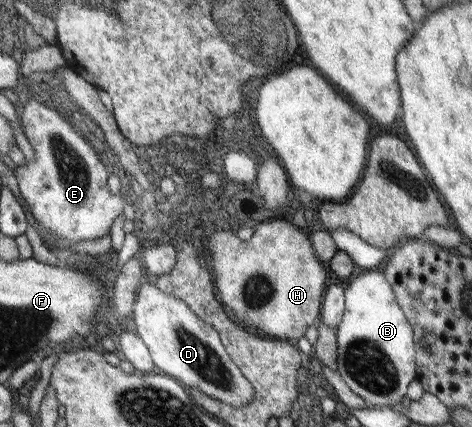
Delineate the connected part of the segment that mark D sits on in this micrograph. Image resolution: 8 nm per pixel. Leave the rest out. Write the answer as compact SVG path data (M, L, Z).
M144 281L140 284L133 314L136 336L146 344L158 372L176 378L184 387L194 387L204 395L234 408L256 396L252 383L242 376L225 351L219 334L212 325L197 317L182 299L163 293Z

